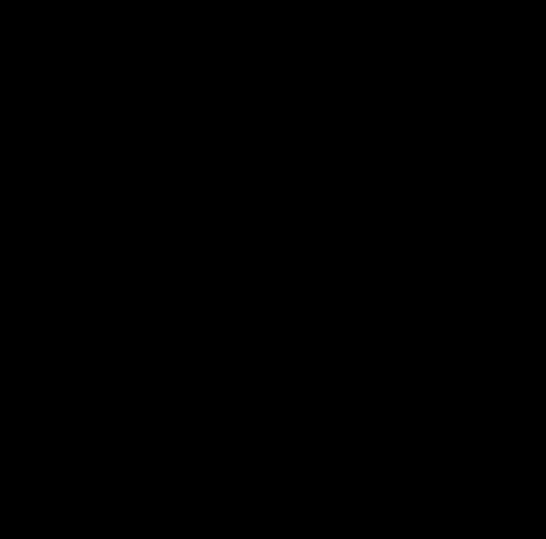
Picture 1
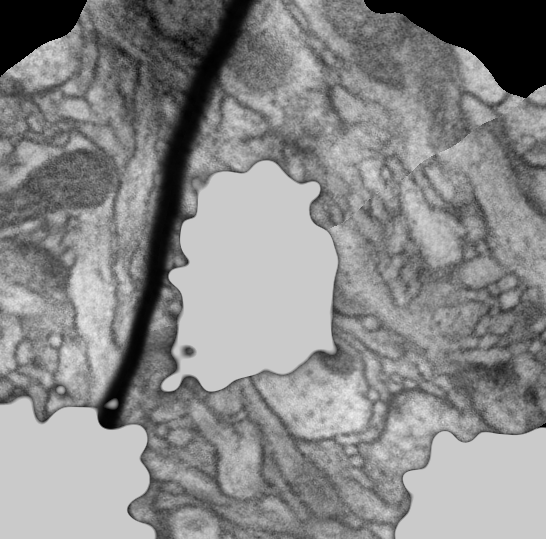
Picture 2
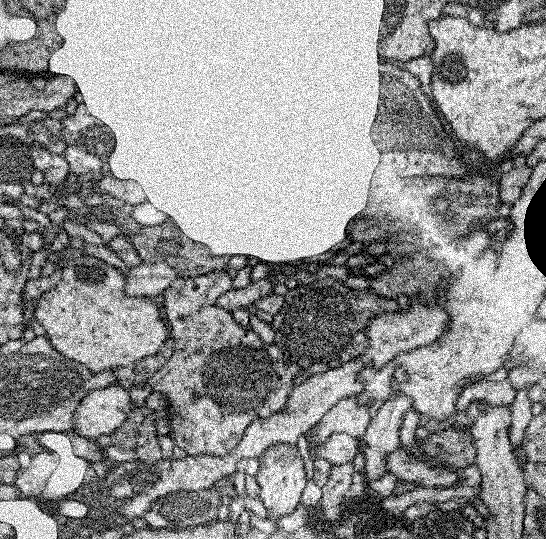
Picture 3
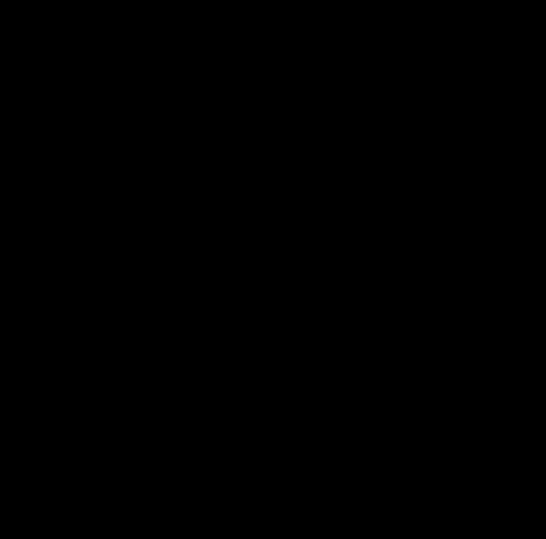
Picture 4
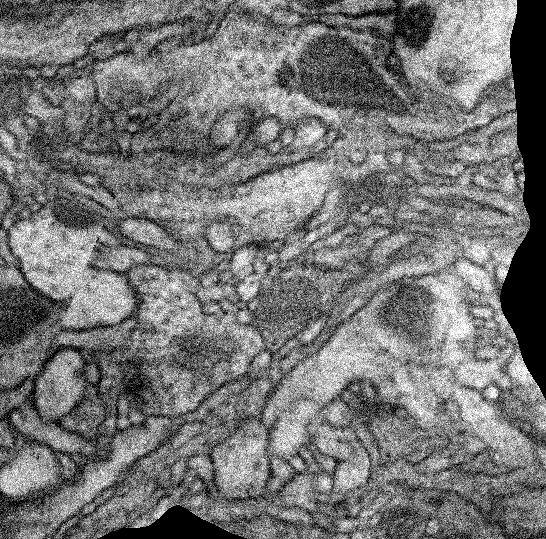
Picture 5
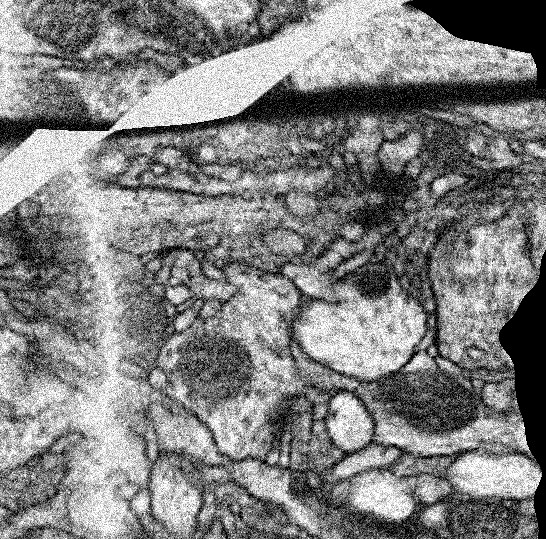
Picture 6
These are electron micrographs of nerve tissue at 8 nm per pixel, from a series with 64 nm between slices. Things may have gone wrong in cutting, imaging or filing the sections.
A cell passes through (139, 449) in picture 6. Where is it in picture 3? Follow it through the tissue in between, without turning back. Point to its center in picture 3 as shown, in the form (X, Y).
(347, 416)

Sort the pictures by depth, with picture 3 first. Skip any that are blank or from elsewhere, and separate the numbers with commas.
3, 6, 5, 2

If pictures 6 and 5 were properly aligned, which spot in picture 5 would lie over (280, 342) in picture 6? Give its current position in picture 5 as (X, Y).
(145, 320)

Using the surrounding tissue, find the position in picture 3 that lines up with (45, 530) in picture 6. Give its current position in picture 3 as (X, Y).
(419, 489)

